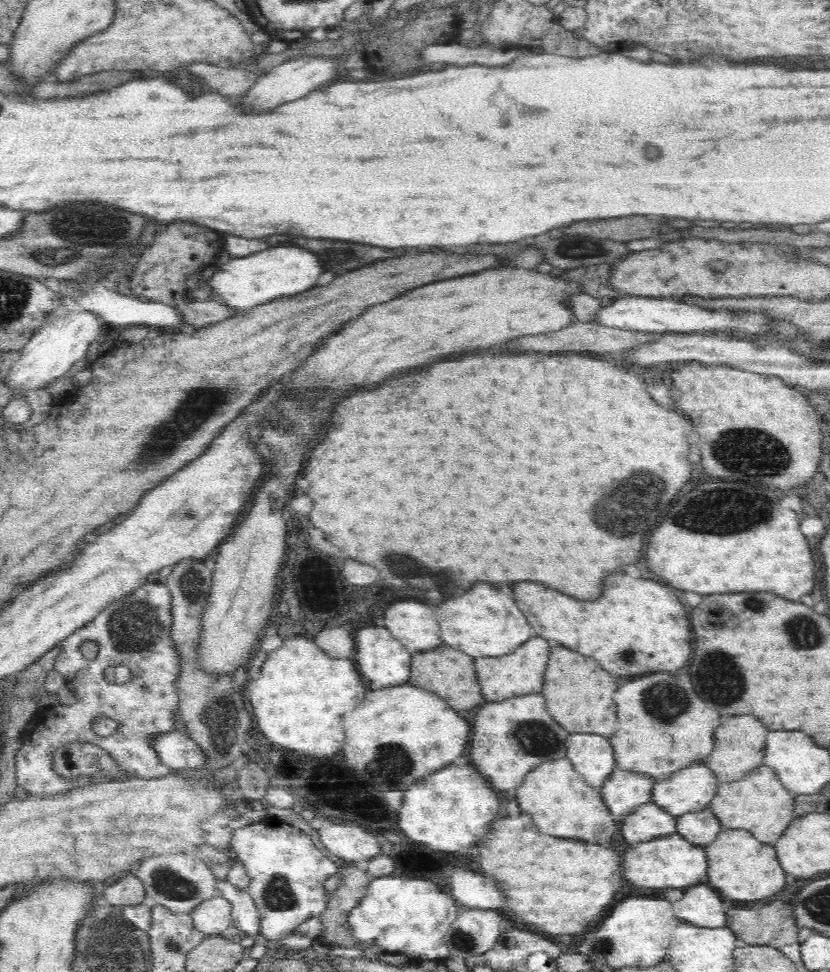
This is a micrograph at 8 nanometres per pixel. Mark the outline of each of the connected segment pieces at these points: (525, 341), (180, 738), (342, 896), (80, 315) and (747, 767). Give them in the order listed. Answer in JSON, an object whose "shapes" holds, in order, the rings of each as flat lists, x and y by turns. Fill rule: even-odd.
{"shapes":[[[577,322,570,326,561,328,557,331,547,332,541,335,528,335,510,339,506,342,504,348,510,348,513,352,550,352,550,353,584,353,584,352,598,352,604,354,622,354,628,352,630,349,649,345,651,342,658,340,661,333,658,332,632,332,631,330,612,328,611,326,600,326,594,322]],[[172,730,162,732,152,740,158,757,174,772,176,770,198,770,206,764,206,755,188,734]],[[354,864,344,866,341,873,343,880,334,892,328,894,327,908,320,914,323,930,319,939,330,948,360,949,358,941,350,937,347,920,350,912,363,900,371,882,368,874]],[[89,310,52,315,22,347,20,358,14,362,8,376,2,381,8,388,18,390,20,397,27,390,44,390,60,376,64,376,78,360,84,358,90,343,107,329,102,319]],[[746,714,746,716,732,716,728,718,728,722,724,722,716,732,714,732,714,748,712,752,702,760,706,766,710,764,712,771,716,773,718,782,732,782,734,778,740,778,746,774,754,771,755,768,763,765,764,744,766,744,766,736,768,736,768,728,762,726,760,720,756,720,754,716],[730,764,738,764,738,768,730,766],[744,764,744,768,742,768],[724,776,732,778,732,780,724,780]]]}

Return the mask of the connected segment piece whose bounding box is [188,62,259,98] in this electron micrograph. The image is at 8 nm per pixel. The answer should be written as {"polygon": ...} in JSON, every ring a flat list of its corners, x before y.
{"polygon":[[207,62,188,64,188,72,196,78,202,78,212,90,220,96,242,96,259,78,253,72,234,67,220,68]]}

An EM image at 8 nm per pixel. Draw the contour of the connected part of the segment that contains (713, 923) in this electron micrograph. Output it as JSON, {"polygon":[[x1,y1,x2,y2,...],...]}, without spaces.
{"polygon":[[704,884,684,890,684,896,680,896,678,900,671,900,671,904,676,918,680,920,704,928,726,926,726,912,722,898]]}

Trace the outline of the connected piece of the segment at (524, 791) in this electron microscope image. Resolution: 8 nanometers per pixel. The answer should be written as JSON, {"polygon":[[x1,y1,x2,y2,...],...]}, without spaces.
{"polygon":[[568,757,546,762,540,768,532,770,526,776,524,784,516,790,518,790,516,800,522,812,532,816,534,826,542,834,550,834,558,838,578,838,608,848,612,844,614,834,618,832,618,824,614,822,613,814,604,804,600,790,584,781,576,769,572,768]]}

